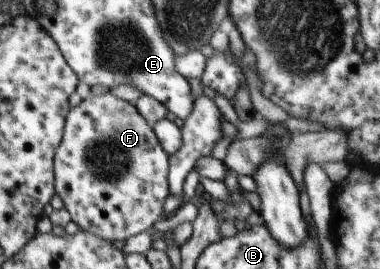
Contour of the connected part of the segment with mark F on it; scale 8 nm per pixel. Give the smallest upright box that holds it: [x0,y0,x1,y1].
[53,92,169,243]

